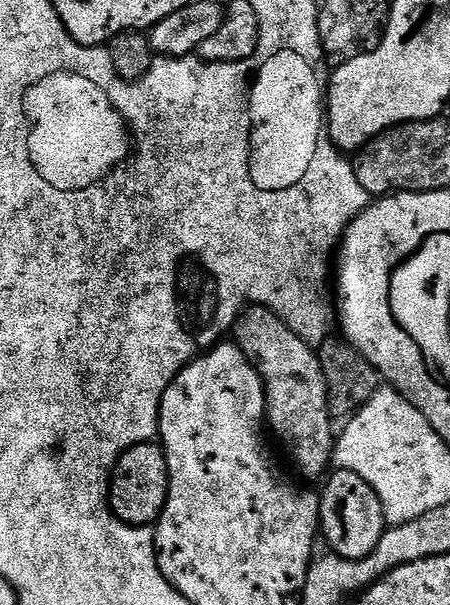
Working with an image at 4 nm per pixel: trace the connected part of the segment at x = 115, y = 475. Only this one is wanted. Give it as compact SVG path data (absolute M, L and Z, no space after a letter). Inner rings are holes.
M157 442L141 443L135 447L129 447L121 457L118 464L110 476L110 510L120 521L131 523L134 527L145 527L157 524L162 515L162 510L168 497L168 465L166 464L166 454L162 452L161 446Z

